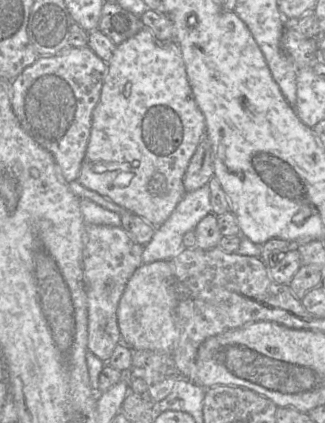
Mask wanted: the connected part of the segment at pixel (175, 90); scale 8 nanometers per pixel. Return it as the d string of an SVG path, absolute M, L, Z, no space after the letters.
M142 27L134 36L115 47L113 56L107 63L107 73L101 88L99 101L92 112L90 137L77 181L86 188L110 199L127 211L138 215L154 228L159 227L169 218L186 193L183 183L184 176L189 162L204 136L205 118L194 99L179 45L175 40L159 41L148 28Z

